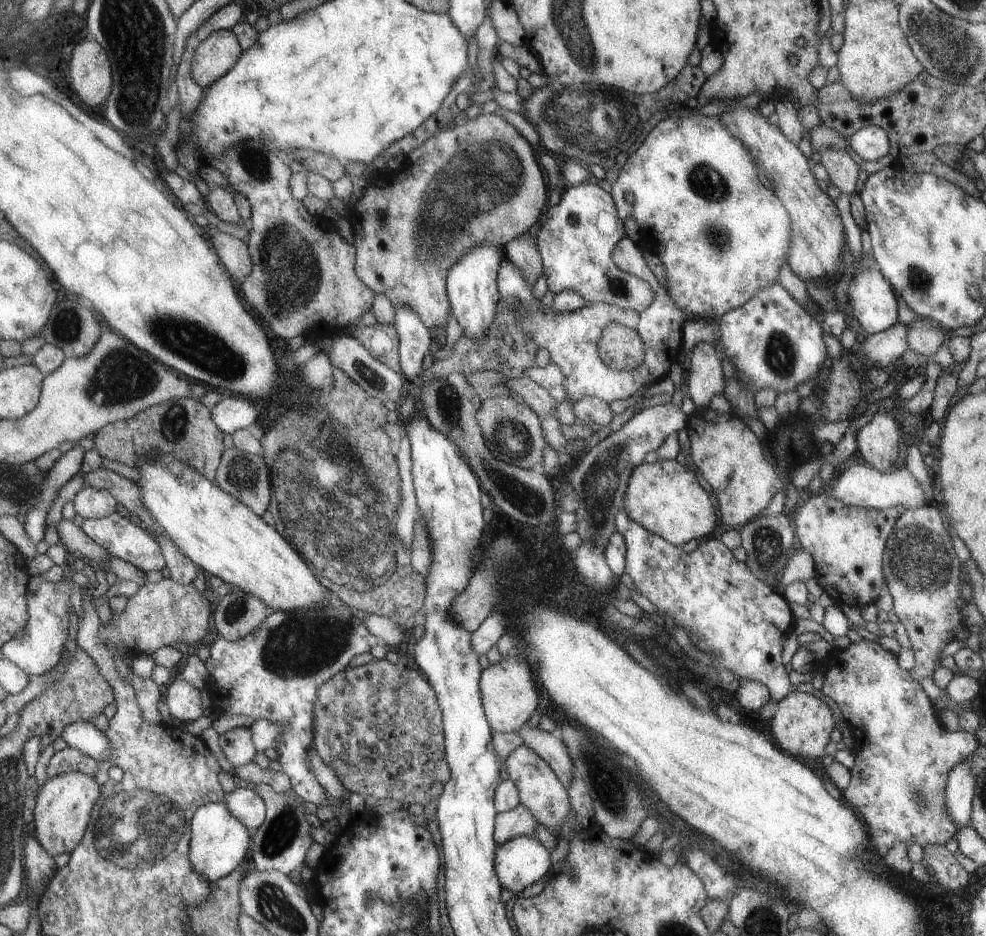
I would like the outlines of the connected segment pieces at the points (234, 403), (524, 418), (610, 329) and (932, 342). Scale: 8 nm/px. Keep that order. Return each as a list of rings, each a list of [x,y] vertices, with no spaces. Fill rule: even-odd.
[[[225,394],[211,409],[212,420],[222,432],[232,434],[236,429],[250,429],[258,419],[259,411],[250,398]]]
[[[493,396],[482,400],[476,412],[476,422],[484,434],[488,450],[502,462],[521,469],[531,469],[544,458],[545,432],[541,419],[529,405],[508,396]]]
[[[616,322],[604,326],[597,347],[601,362],[608,364],[612,370],[632,370],[644,360],[642,338],[632,328]]]
[[[918,317],[908,328],[908,347],[916,354],[929,357],[940,351],[944,336],[944,332],[930,320]]]

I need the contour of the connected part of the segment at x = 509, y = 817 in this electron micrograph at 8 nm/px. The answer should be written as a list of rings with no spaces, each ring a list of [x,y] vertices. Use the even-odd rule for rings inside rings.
[[[518,804],[508,812],[497,813],[495,838],[498,847],[517,836],[532,834],[538,824],[540,822],[536,822],[524,804]]]

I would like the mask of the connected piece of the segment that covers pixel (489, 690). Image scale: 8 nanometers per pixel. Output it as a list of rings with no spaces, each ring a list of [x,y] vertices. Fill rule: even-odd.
[[[516,655],[508,656],[496,664],[490,664],[482,675],[482,700],[485,702],[486,716],[493,725],[494,732],[516,732],[528,722],[538,706],[538,692],[534,688],[530,670],[526,662]]]

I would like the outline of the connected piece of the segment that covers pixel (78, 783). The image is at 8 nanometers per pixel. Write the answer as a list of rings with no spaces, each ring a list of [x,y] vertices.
[[[69,772],[48,778],[38,797],[36,820],[32,828],[53,857],[66,853],[71,855],[82,844],[101,798],[101,780],[85,772]]]

